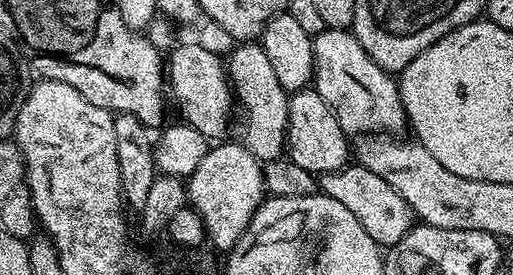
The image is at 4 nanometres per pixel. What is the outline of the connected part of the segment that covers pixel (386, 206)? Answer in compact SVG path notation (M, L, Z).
M347 164L336 172L321 175L316 186L321 193L344 204L344 208L348 208L348 212L352 212L352 216L360 220L364 232L368 232L368 236L372 236L372 240L380 248L395 246L400 240L404 240L406 233L416 224L412 208L406 203L404 196L400 196L400 192L396 192L396 188L388 184L388 180L376 176L376 172L368 172L368 168L363 166Z

